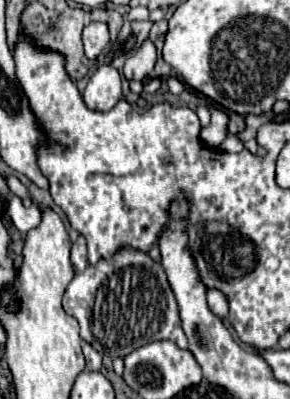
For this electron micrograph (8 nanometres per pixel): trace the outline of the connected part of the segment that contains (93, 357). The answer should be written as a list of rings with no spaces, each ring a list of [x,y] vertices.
[[[82,342],[82,350],[84,350],[84,356],[86,356],[86,368],[88,370],[100,370],[102,356],[88,342]]]

